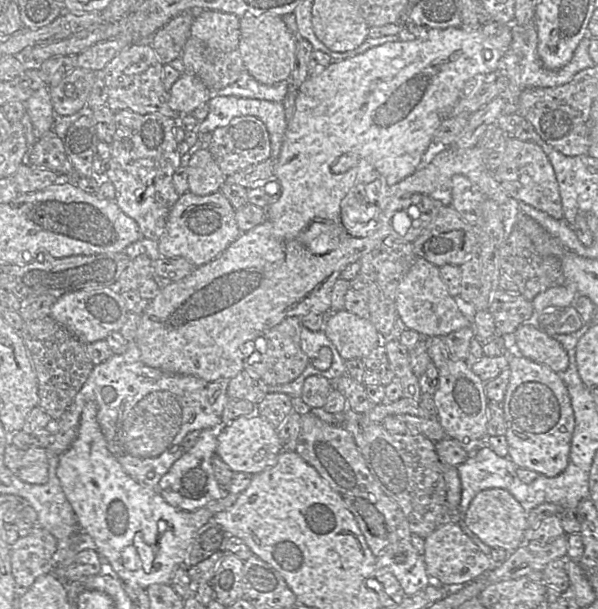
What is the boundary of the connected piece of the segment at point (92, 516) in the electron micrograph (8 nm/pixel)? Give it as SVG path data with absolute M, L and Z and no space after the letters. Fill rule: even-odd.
M89 401L86 403L81 413L78 435L74 440L74 442L71 444L71 446L68 448L68 450L66 450L59 457L56 474L60 481L61 488L77 517L79 530L81 530L82 532L86 533L88 536L91 537L91 539L95 544L95 550L97 550L97 552L99 553L102 559L104 559L110 564L117 578L119 578L126 585L138 586L144 590L146 590L146 588L152 584L171 584L173 572L177 567L182 566L182 563L191 547L192 540L195 534L198 532L198 530L203 525L205 525L211 518L213 518L213 516L216 513L230 508L236 502L239 494L227 493L224 497L220 498L219 500L211 501L207 503L205 506L203 506L202 508L199 508L195 511L184 511L182 509L177 509L173 507L168 502L166 502L159 493L139 484L123 470L120 463L116 460L116 458L112 455L112 453L109 451L107 447L106 440L103 436L103 433L97 421L97 411L98 408L95 402ZM160 520L164 520L168 524L168 530L163 533L159 533L158 530L159 527L158 522Z

